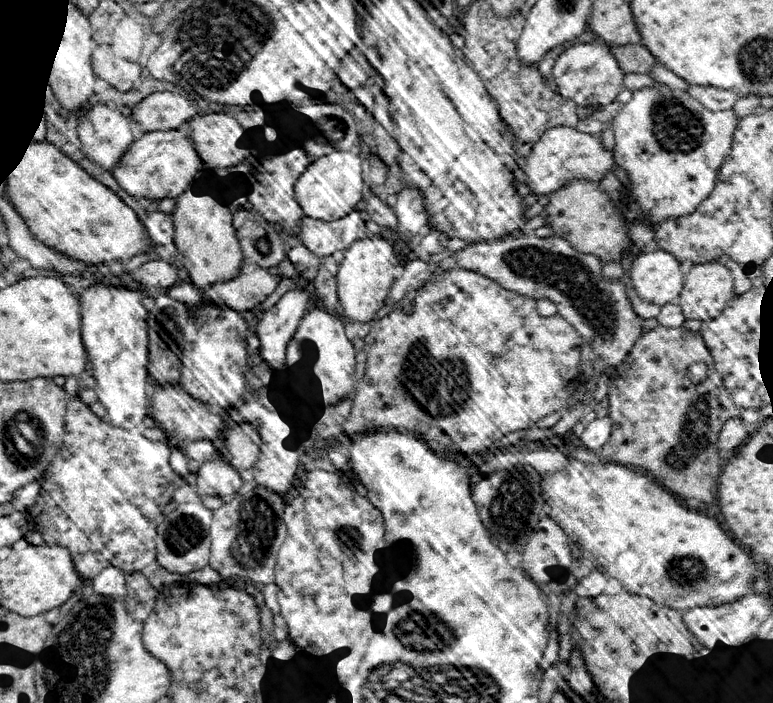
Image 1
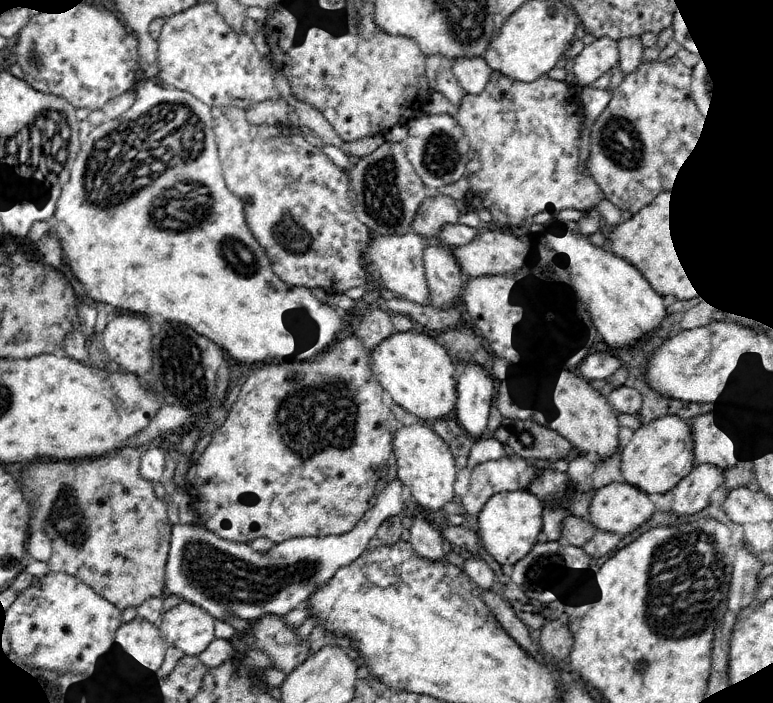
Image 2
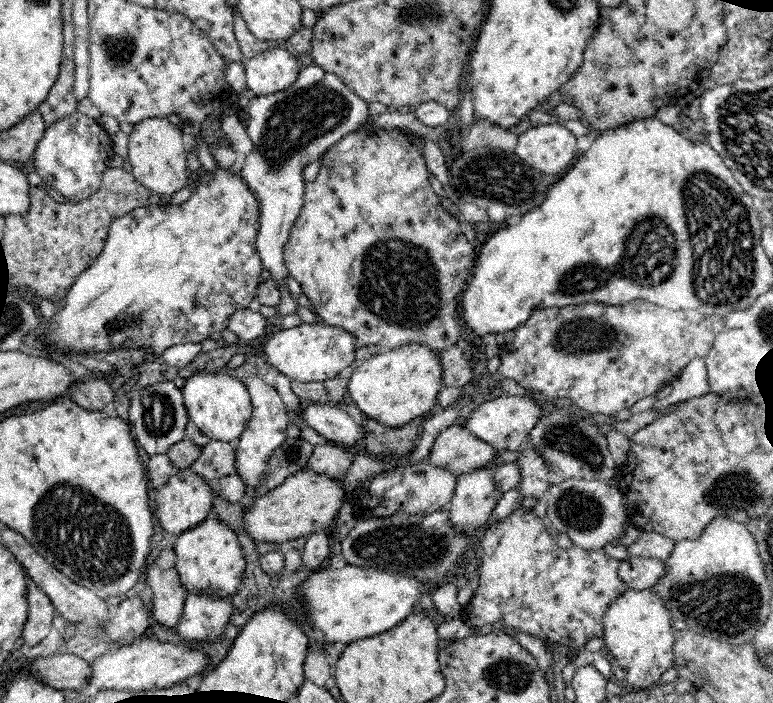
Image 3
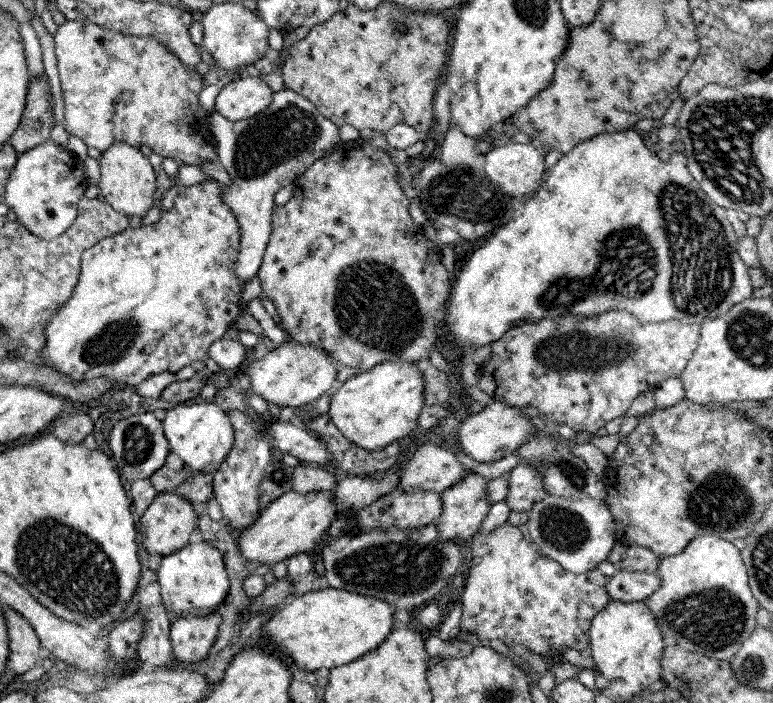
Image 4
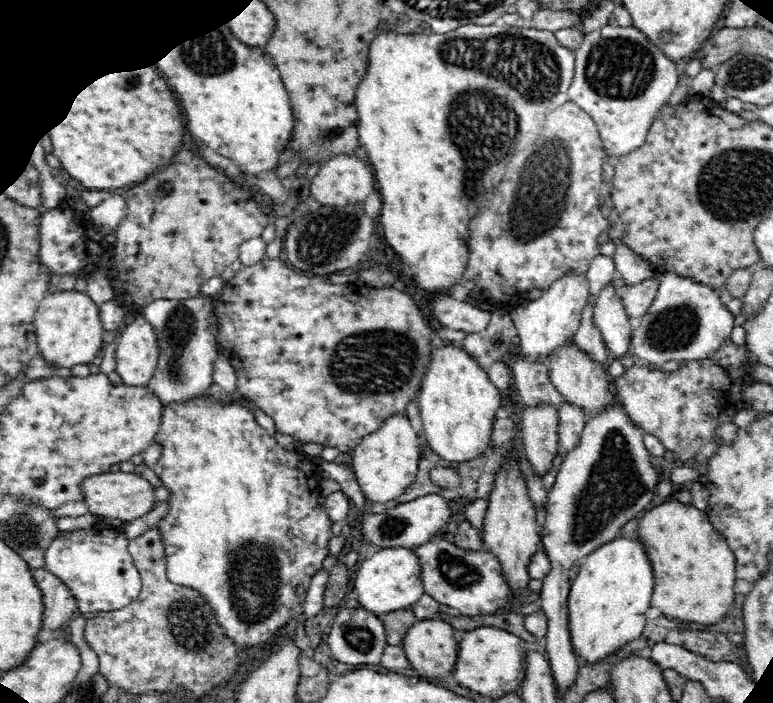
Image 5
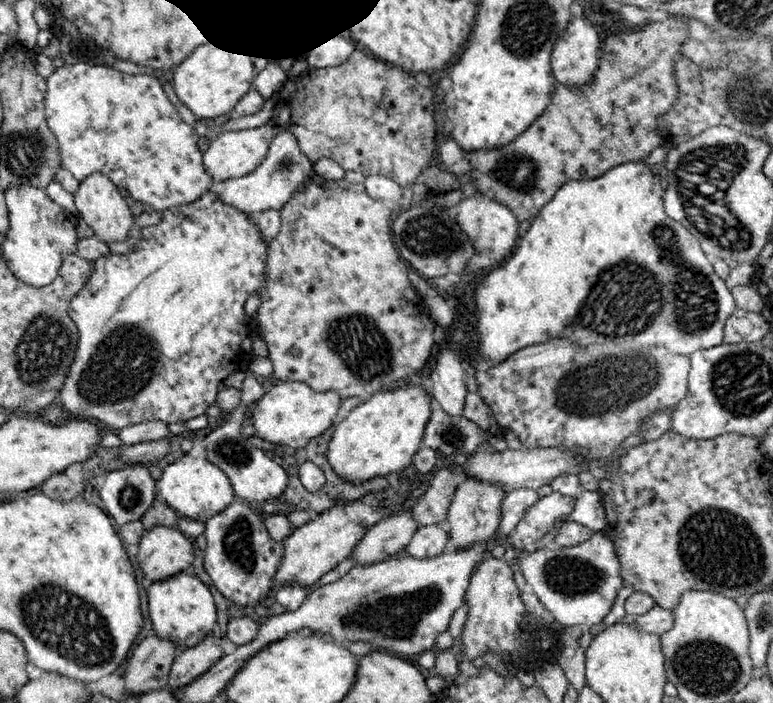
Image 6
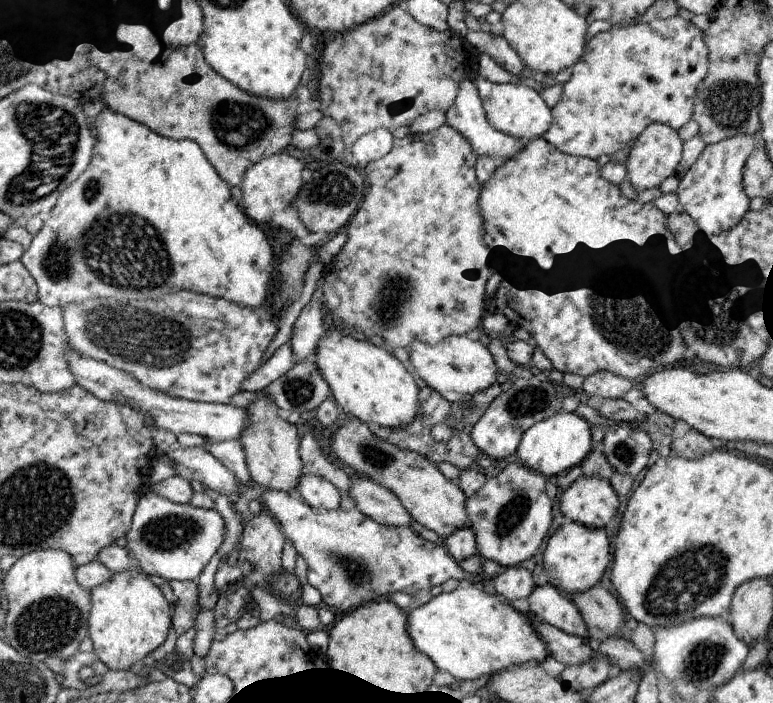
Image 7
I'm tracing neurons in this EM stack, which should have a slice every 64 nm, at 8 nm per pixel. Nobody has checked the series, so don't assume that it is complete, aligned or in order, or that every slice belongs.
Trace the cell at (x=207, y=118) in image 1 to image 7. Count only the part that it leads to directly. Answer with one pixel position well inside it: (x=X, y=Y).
(x=589, y=501)

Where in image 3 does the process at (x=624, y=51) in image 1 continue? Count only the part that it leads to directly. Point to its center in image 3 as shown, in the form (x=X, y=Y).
(x=62, y=104)

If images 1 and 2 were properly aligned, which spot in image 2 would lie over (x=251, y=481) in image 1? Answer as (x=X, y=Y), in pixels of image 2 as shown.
(x=413, y=240)

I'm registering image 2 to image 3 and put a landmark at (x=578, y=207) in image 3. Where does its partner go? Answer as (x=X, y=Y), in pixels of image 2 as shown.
(x=170, y=289)

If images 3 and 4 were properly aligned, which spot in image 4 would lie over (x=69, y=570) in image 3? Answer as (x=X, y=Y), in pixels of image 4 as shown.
(x=51, y=601)

